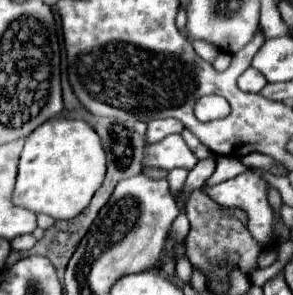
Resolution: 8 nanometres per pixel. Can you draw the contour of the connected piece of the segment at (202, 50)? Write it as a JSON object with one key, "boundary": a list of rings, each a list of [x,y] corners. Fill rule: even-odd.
{"boundary":[[[192,42],[192,44],[194,44],[196,54],[198,54],[202,60],[206,60],[206,62],[210,62],[210,64],[216,60],[218,48],[214,48],[212,44],[206,44],[206,42]]]}

